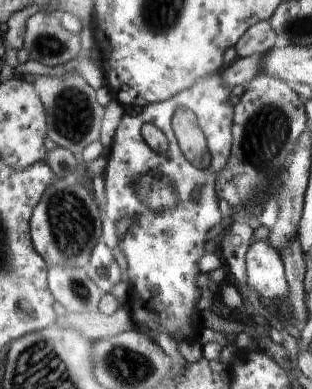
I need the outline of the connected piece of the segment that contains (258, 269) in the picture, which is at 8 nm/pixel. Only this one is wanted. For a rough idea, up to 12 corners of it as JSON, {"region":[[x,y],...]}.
{"region":[[268,240],[250,245],[247,284],[260,297],[290,296],[284,263]]}

